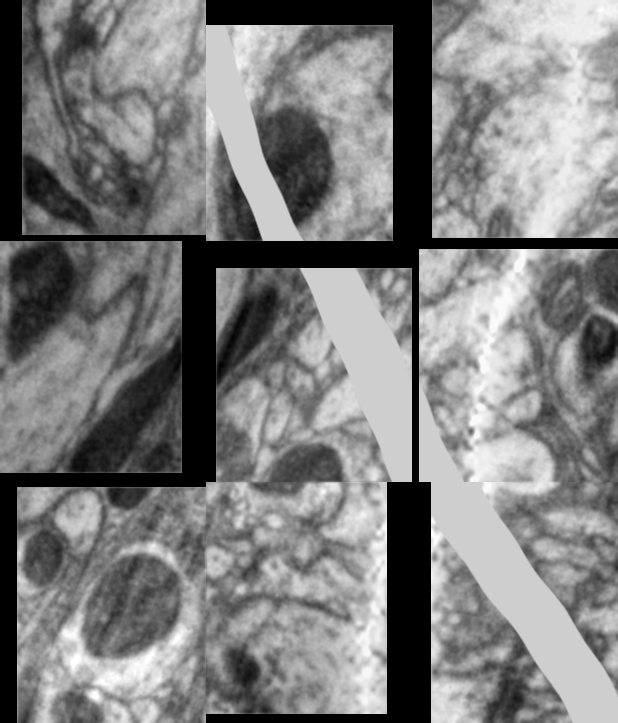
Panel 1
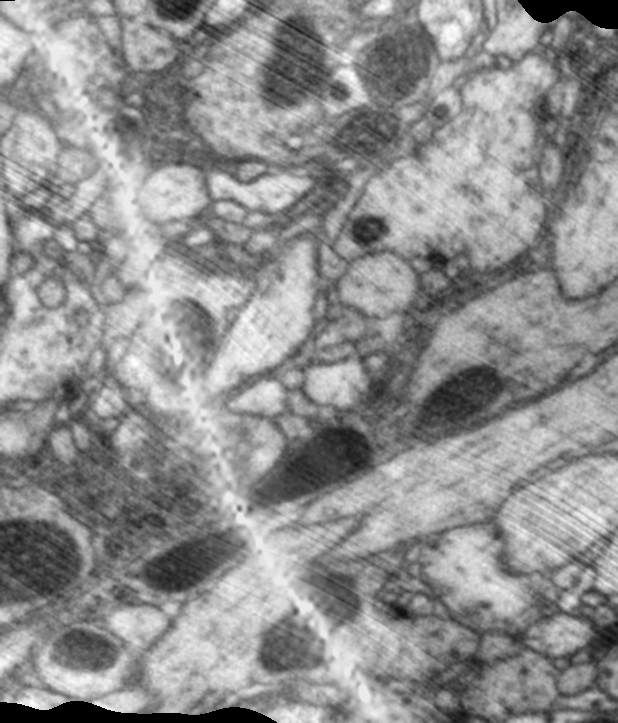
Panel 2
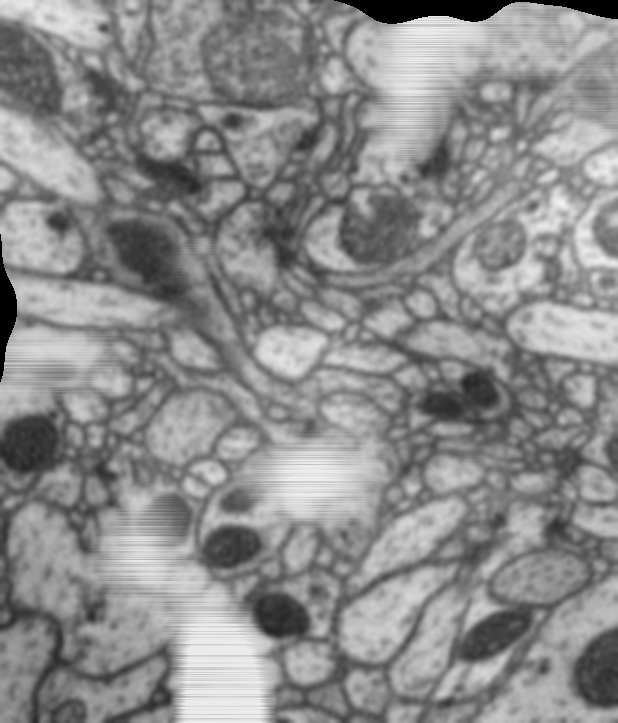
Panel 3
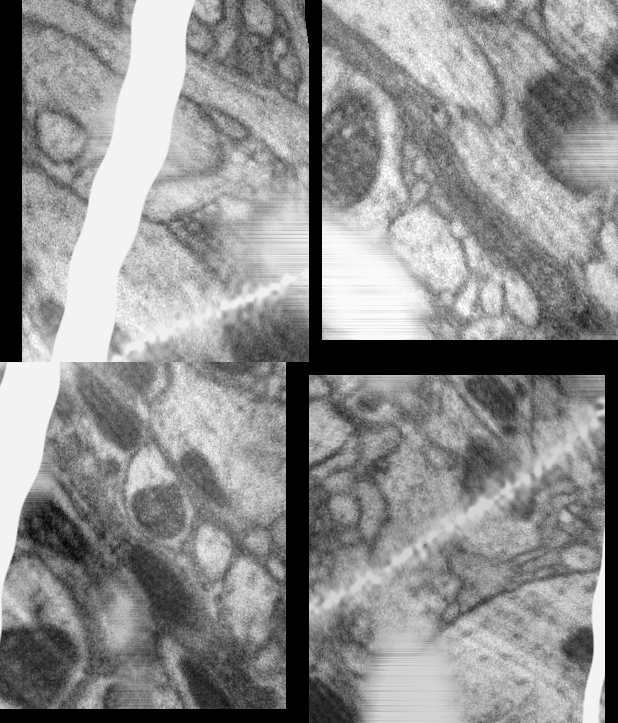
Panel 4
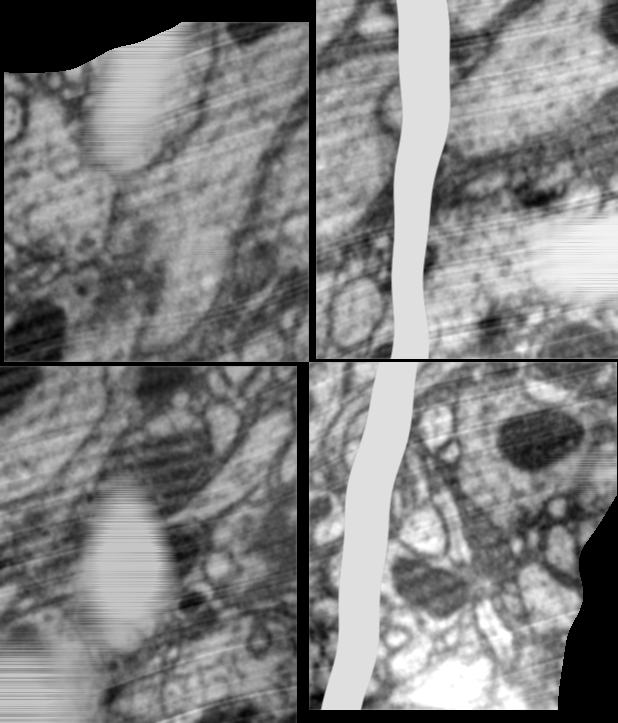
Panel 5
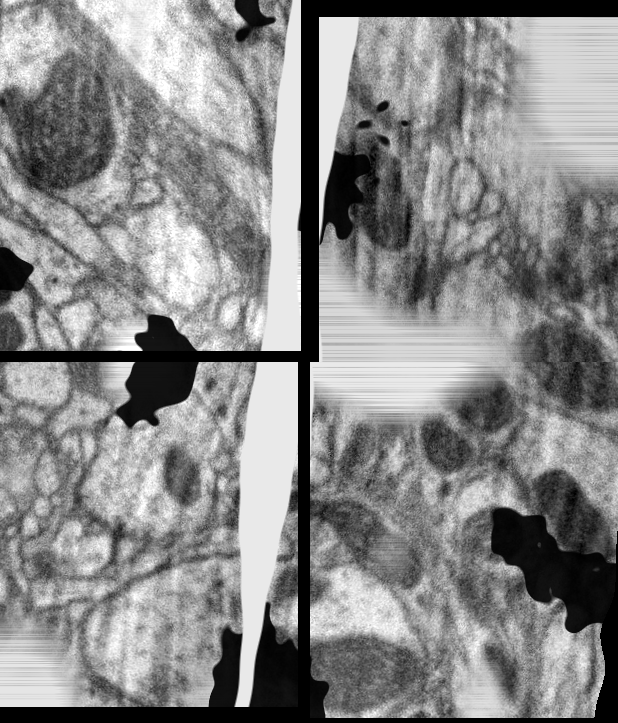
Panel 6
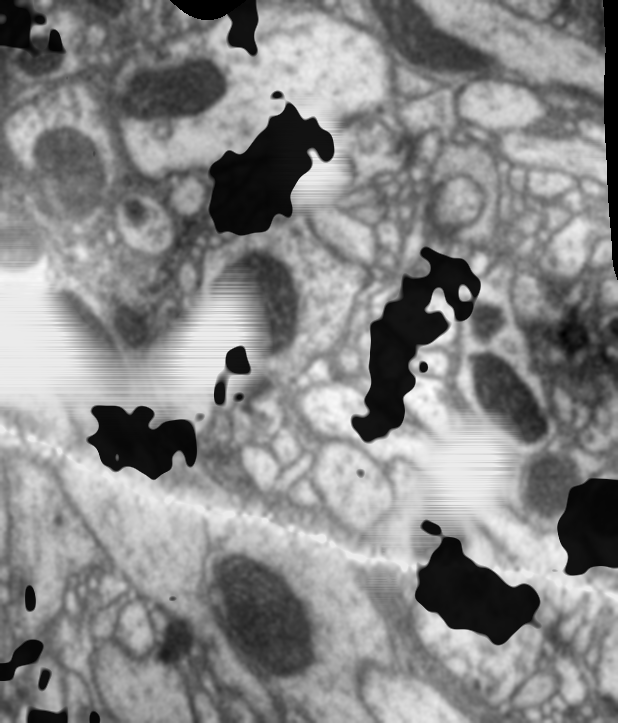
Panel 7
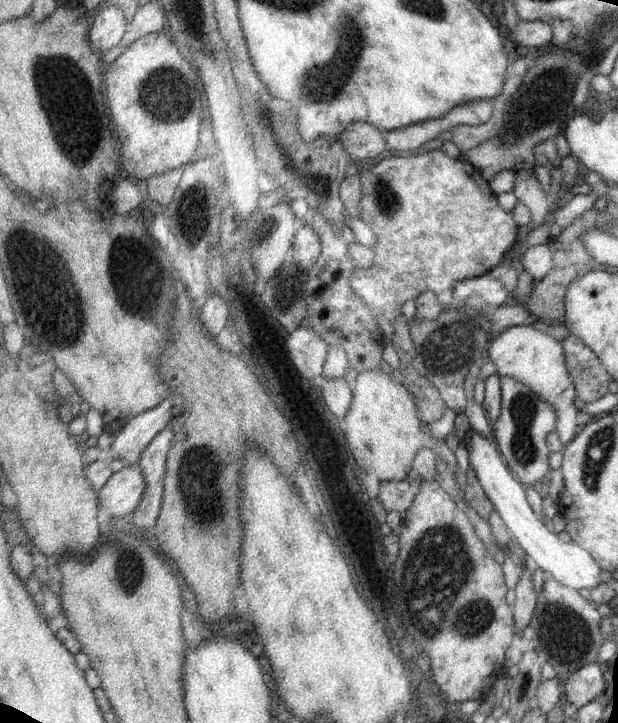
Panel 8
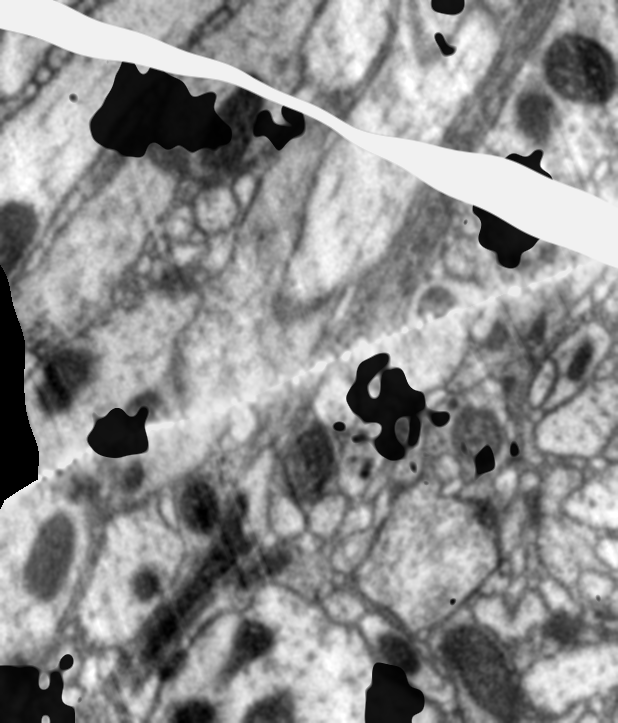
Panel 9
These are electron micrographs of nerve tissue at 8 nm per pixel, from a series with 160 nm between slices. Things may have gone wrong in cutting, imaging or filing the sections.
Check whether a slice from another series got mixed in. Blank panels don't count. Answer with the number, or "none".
3

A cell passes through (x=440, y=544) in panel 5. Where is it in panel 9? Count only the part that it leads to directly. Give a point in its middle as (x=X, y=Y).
(x=581, y=428)

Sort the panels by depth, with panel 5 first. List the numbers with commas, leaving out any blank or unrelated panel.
5, 2, 1, 7, 4, 6, 8, 9

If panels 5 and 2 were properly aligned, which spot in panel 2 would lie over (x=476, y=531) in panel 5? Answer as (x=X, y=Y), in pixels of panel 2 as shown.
(x=169, y=144)

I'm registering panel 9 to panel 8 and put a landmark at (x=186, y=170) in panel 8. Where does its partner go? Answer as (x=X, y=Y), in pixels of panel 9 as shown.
(x=181, y=525)

